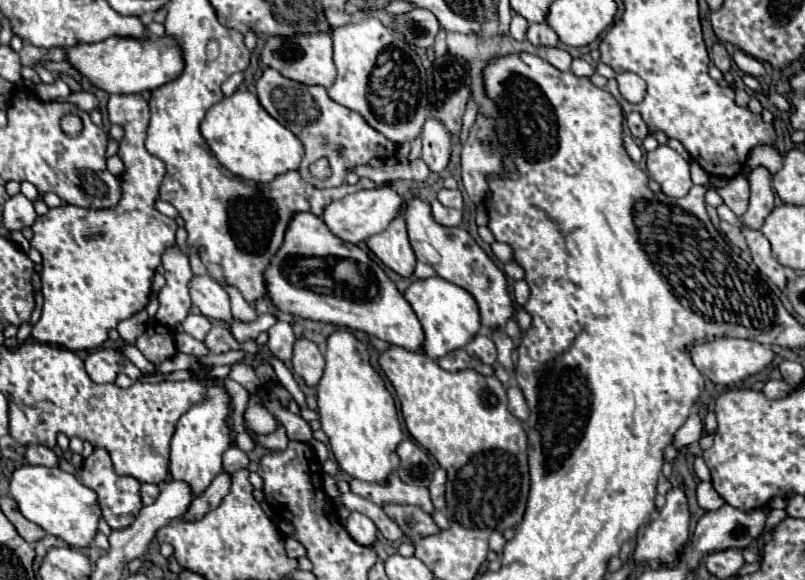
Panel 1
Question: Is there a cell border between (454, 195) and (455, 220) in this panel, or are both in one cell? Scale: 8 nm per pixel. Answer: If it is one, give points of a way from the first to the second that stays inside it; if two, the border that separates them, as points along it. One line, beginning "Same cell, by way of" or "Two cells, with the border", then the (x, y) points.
Two cells, with the border (434, 197), (436, 199), (439, 199), (439, 202), (441, 202), (443, 206), (448, 206), (449, 208), (463, 209)

